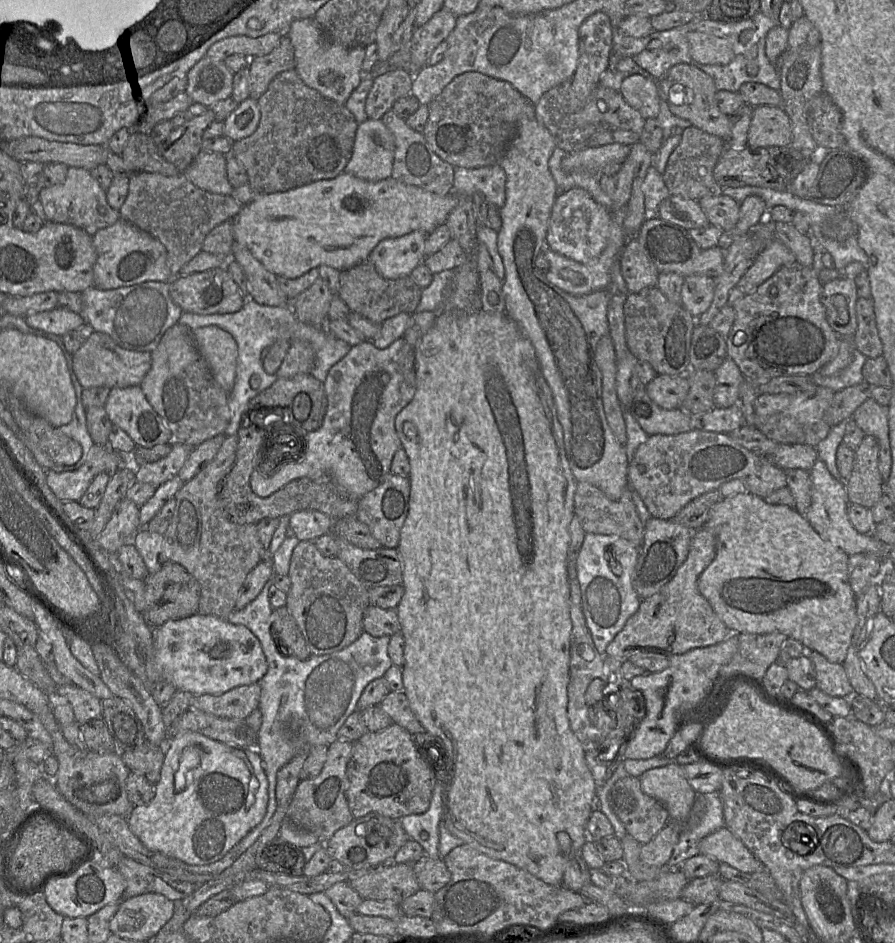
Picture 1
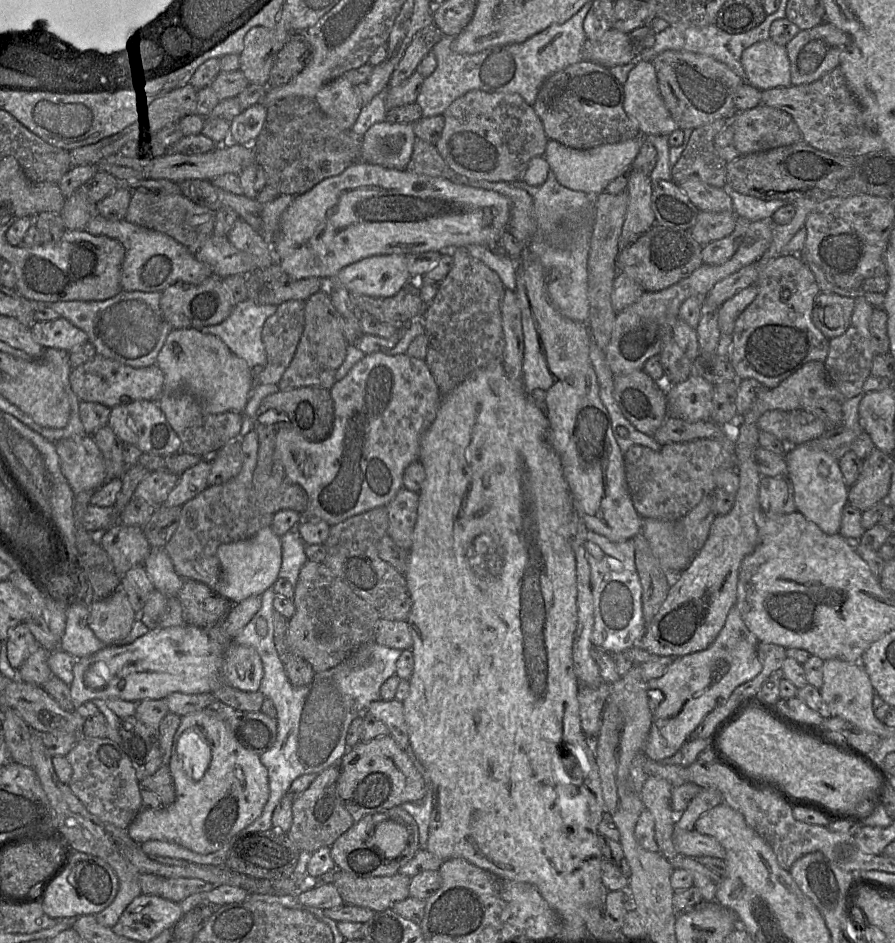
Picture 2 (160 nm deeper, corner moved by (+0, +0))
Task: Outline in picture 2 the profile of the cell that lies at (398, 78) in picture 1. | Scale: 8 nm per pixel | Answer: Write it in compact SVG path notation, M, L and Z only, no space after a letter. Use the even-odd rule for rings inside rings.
M433 23L419 30L409 43L402 59L391 74L387 88L399 86L407 80L433 48L444 37L442 31Z

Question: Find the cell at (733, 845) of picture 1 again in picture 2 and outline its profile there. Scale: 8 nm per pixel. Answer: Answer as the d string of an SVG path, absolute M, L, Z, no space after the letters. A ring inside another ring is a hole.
M696 830L673 833L673 843L677 852L687 857L725 858L725 850L715 838Z

